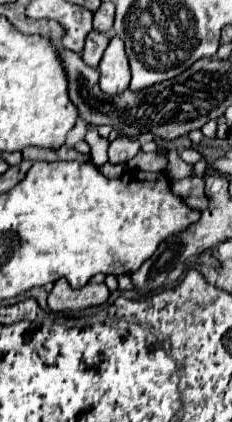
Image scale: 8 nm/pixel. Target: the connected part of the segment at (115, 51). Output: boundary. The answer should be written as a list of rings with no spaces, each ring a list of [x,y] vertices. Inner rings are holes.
[[[113,36],[103,60],[99,62],[99,72],[101,72],[101,90],[105,94],[119,94],[129,86],[131,72],[129,72],[129,60],[125,56],[125,48],[121,44],[119,36]]]

